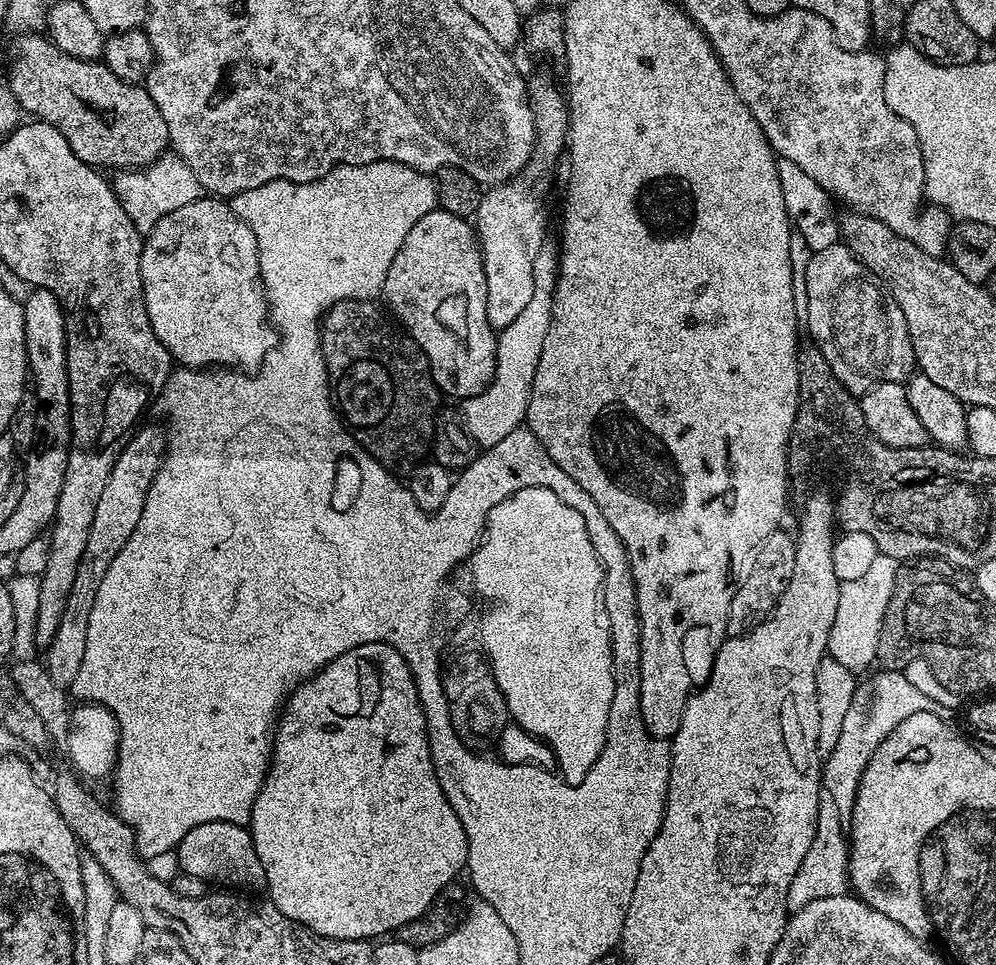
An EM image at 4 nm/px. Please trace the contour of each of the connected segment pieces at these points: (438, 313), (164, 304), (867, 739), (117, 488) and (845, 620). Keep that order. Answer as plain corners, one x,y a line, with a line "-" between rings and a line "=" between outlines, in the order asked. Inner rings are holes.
437,210
426,214
426,218
418,218
410,226
402,250
390,262
382,296
388,299
393,314
401,320
403,331
426,354
434,382
445,397
457,396
457,401
463,402
487,390
496,373
498,336
486,318
486,270
480,241
475,227
465,217
=
201,195
199,200
186,202
186,206
178,206
178,210
170,210
166,218
160,219
143,237
142,250
142,290
146,302
146,314
150,318
150,326
154,334
158,334
158,342
166,346
177,365
197,370
208,370
213,366
223,366
229,370
255,370
267,360
268,355
278,346
278,332
270,323
268,300
264,297
264,284
260,281
260,259
258,258
258,242
254,230
238,214
234,214
231,203
224,198
213,198
211,195
=
887,670
877,671
877,676
872,680
872,696
867,696
864,690
857,691
854,702
850,706
849,712
846,713
846,719
842,722
842,735
838,738
838,746
834,746
834,750
826,757
822,764
822,792
823,795
829,796
838,805
838,814
846,822
851,821
852,811
856,802
856,787
862,778
862,774
866,770
866,766
870,762
870,758
874,754
874,750
883,742
884,739
892,733
895,728
902,722
906,722
906,718
910,718
910,714
934,714
938,718
946,721
953,719
952,712
940,700
935,700
932,696
927,696
922,689
916,684
911,684
904,677
903,671
890,672
=
137,427
133,432
118,462
114,462
114,470
110,470
110,478
94,510
94,522
90,522
90,538
86,538
86,550
82,550
82,560
78,562
78,572
74,574
74,584
70,586
70,594
66,598
66,610
62,610
62,622
58,622
58,630
52,639
56,648
56,685
65,690
71,689
74,678
78,678
78,669
86,655
86,630
90,626
90,610
94,607
98,586
102,586
106,570
110,570
114,558
118,558
130,534
134,534
146,506
146,494
166,455
165,429
144,427
=
880,555
874,558
862,578
855,582
840,582
838,614
834,614
834,626
828,635
827,655
834,662
846,666
846,670
863,674
871,664
877,663
878,634
882,634
882,622
886,618
886,610
890,606
901,567
901,561

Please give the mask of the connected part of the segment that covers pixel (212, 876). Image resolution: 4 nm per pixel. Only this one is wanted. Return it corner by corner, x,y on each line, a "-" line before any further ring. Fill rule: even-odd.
202,822
202,826
194,826
194,830
182,838
174,851
181,873
197,876
205,882
229,880
232,884
253,884
260,889
265,887
266,870
262,870
262,858
258,858
252,833
245,825
234,822

